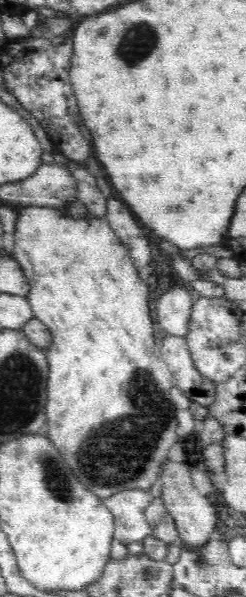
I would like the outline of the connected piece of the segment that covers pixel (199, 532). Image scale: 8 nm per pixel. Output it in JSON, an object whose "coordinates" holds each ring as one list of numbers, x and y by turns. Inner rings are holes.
{"coordinates":[[168,459,160,465,160,477,162,486,161,498,166,509,174,518,179,539,184,546,191,546,191,549,198,549,206,541,210,541,210,535,216,528,216,513,211,501,202,496,192,480,192,467,190,464,180,464,171,462]]}

